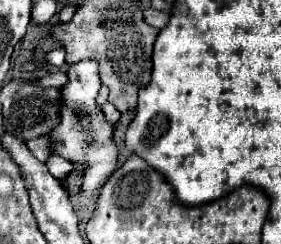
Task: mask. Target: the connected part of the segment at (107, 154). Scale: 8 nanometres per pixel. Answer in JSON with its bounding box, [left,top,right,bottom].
[48,60,118,210]

